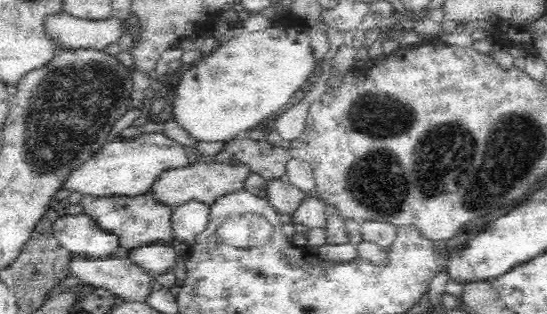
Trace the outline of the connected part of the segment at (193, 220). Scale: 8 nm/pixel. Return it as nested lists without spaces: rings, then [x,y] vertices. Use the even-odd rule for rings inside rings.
[[[191,199],[174,207],[172,231],[175,241],[191,246],[210,222],[210,205]]]

